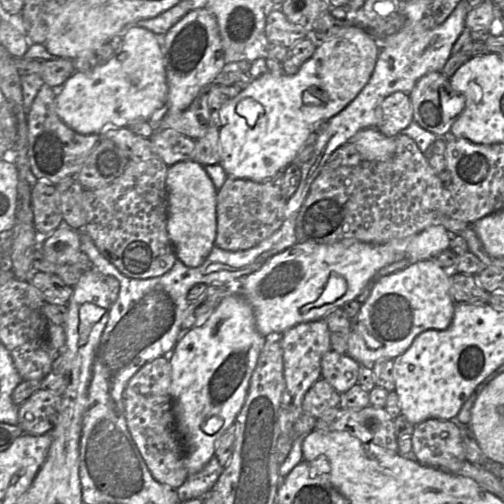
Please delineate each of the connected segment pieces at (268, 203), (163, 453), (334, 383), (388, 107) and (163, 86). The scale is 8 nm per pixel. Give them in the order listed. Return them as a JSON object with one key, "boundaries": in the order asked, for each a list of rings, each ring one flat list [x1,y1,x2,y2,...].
{"boundaries":[[[228,176,222,187,217,190,216,198,217,229,214,245,223,250,235,252,253,248,277,231,284,221,287,199,283,197,281,188,270,180,255,182]],[[161,356,143,365,128,381,123,400,128,429,154,479,174,488,180,501,206,496,224,467,213,456,197,473,189,474,187,471,185,446,179,431,171,392,171,365,167,357]],[[332,349,321,359,321,378,325,379,339,394,358,384,359,369,360,364,356,360]],[[395,92,381,103,381,125,377,128,388,137,397,136,413,121,413,109,409,96,404,92]],[[133,26,122,37,121,46,114,55,104,64,96,66,90,72,75,71,68,80,61,86,60,90,56,90,56,113,60,119,71,129,77,133,90,135,103,133,107,128,122,128,127,127,128,124,136,120,150,120,154,114,159,114,165,110,168,97,168,82,166,76,166,68,164,65,164,56,162,50,162,44,160,43,157,36,150,30,140,27]]]}

